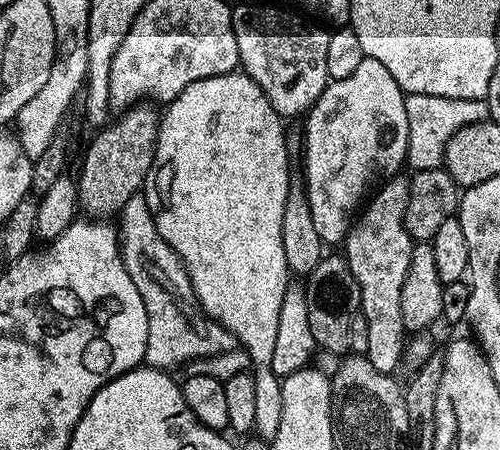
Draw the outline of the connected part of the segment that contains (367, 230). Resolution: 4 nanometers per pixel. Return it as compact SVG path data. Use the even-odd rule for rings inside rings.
M404 174L383 181L379 189L381 192L363 205L358 219L342 240L342 256L357 279L360 287L359 311L366 318L367 345L363 355L367 356L374 370L389 374L395 373L395 368L402 364L406 347L402 322L402 282L406 282L406 270L410 270L410 254L414 247L413 238L404 225L408 181L409 177Z

